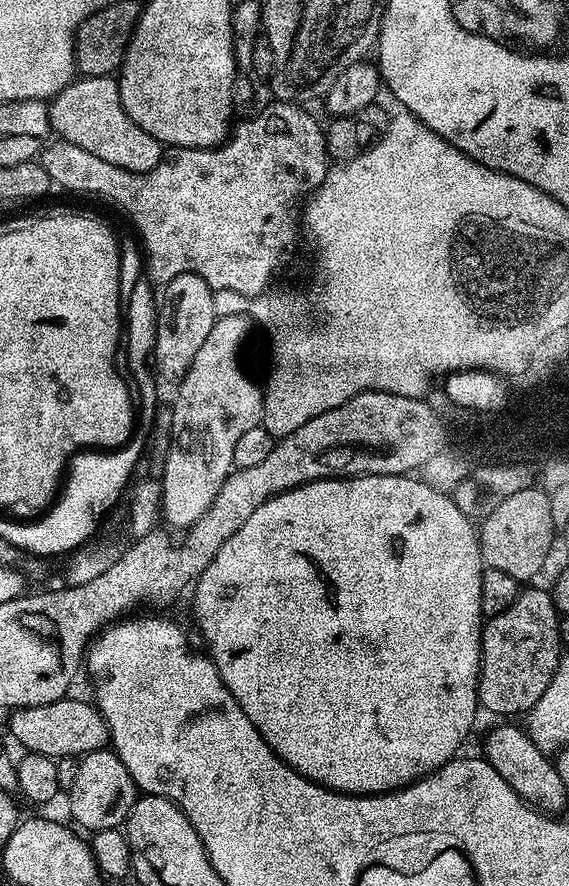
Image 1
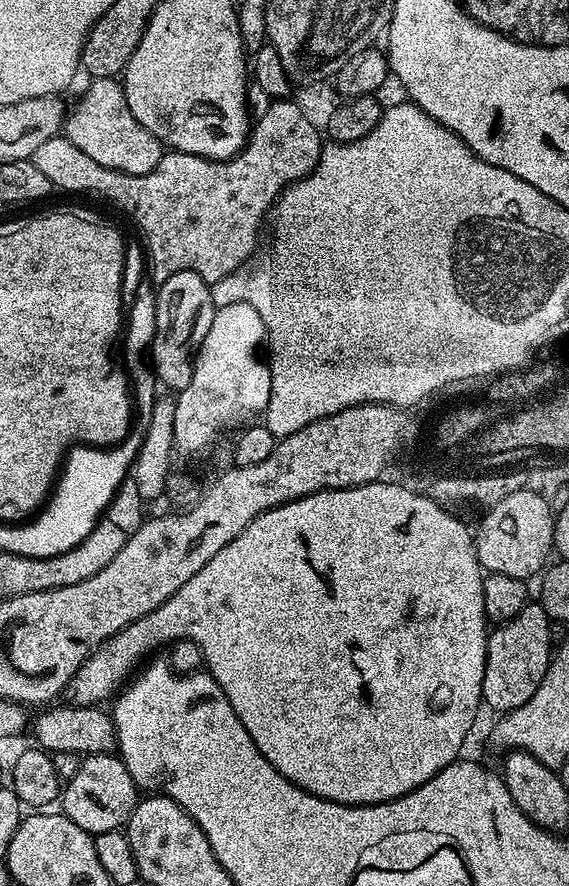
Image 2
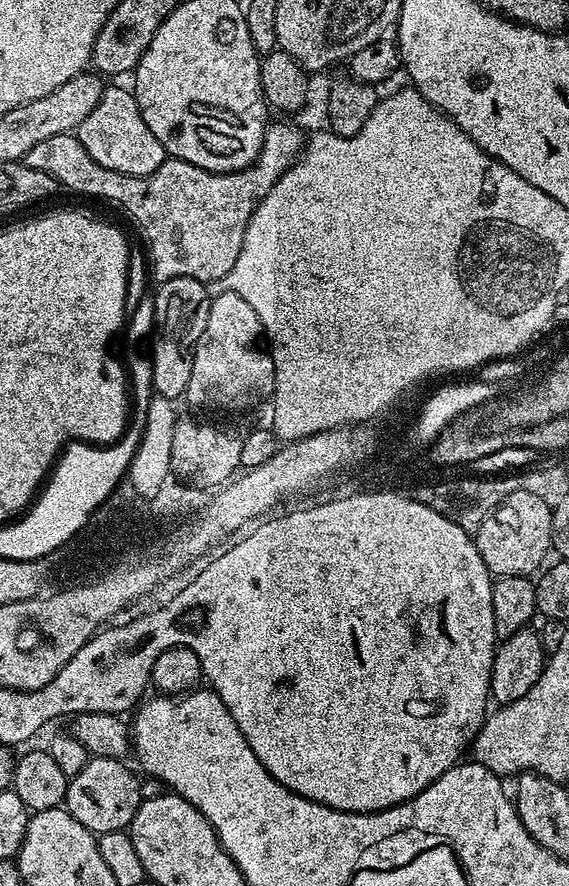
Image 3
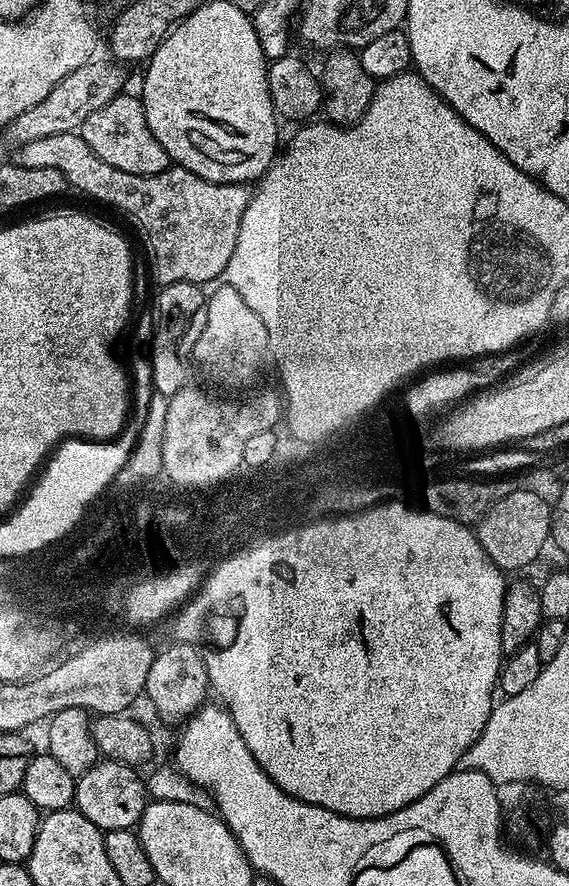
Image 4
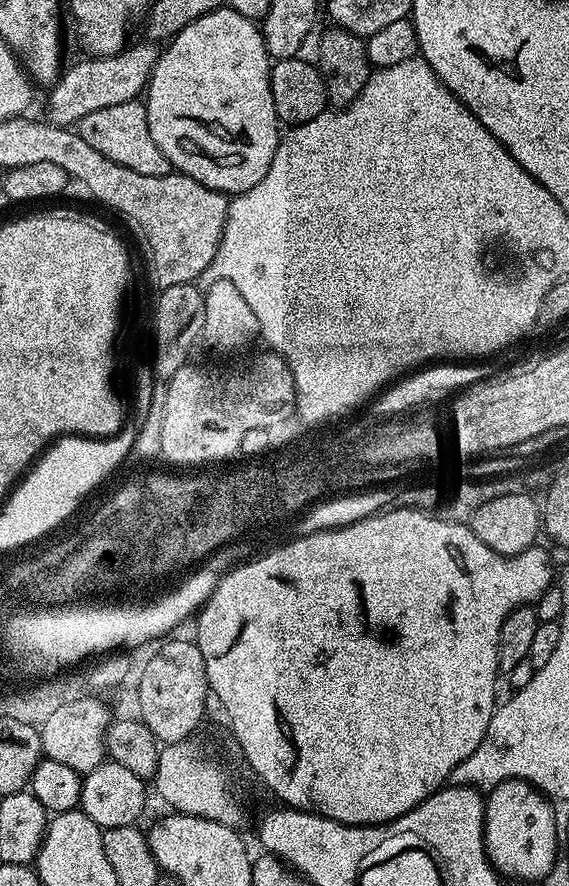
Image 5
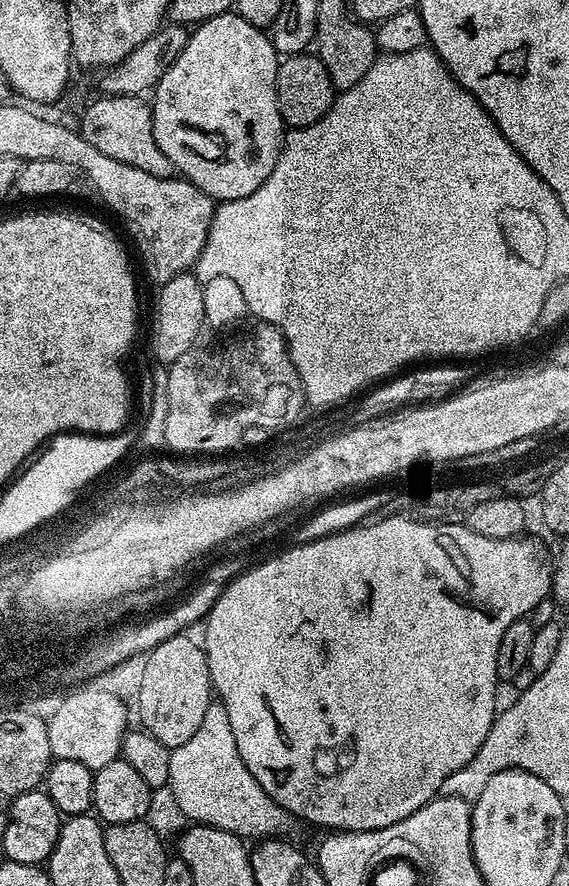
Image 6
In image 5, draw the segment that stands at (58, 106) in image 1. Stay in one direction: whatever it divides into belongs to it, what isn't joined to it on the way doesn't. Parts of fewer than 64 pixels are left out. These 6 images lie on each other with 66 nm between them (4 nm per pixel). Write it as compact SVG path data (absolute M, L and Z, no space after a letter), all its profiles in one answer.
M139 99L118 102L116 106L102 106L94 110L94 114L86 114L78 122L80 137L94 146L98 154L110 158L110 162L118 162L118 166L126 166L126 170L134 170L137 174L161 176L173 171L172 163L158 150L158 142L150 134L147 107Z

